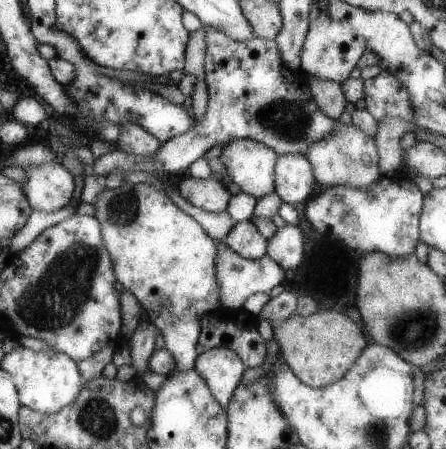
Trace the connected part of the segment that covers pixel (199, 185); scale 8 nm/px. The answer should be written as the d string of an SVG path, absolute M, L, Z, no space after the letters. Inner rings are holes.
M187 177L177 185L177 189L181 197L187 199L191 205L211 213L225 211L229 205L229 199L233 197L231 191L223 185L223 181L214 178Z

